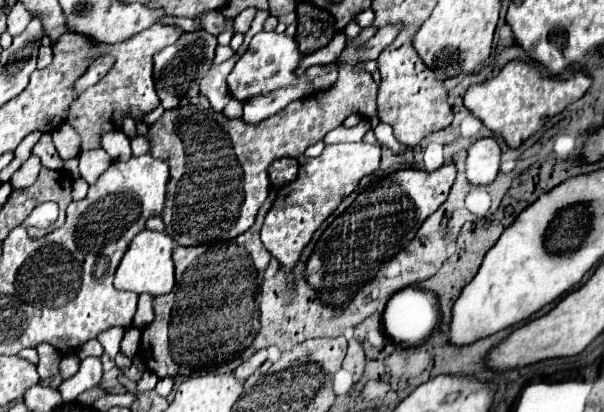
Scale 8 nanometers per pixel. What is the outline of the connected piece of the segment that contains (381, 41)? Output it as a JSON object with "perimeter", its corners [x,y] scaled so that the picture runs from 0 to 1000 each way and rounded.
{"perimeter":[[[652,56],[652,61],[639,61],[632,70],[626,70],[626,80],[593,124],[593,119],[576,119],[563,133],[563,143],[556,148],[556,158],[563,148],[576,148],[576,153],[589,153],[589,148],[613,148],[613,143],[626,143],[626,133],[656,95],[656,85],[666,75],[666,56]]]}

